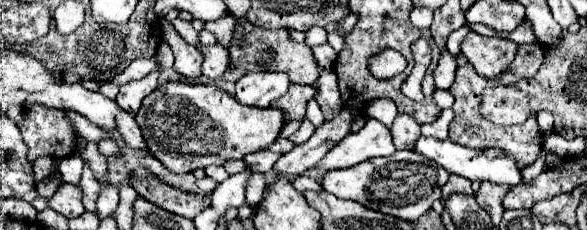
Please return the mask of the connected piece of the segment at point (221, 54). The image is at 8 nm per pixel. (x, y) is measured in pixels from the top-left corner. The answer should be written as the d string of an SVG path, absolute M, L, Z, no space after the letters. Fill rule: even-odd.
M199 44L199 48L201 48L203 56L205 56L203 76L209 78L209 80L221 80L223 74L227 72L227 68L229 68L229 52L219 44L209 46L209 48Z

